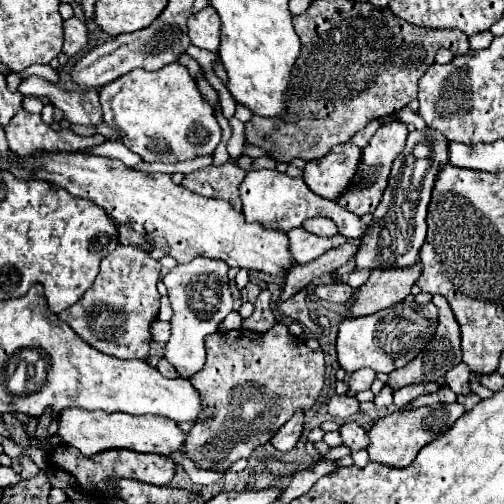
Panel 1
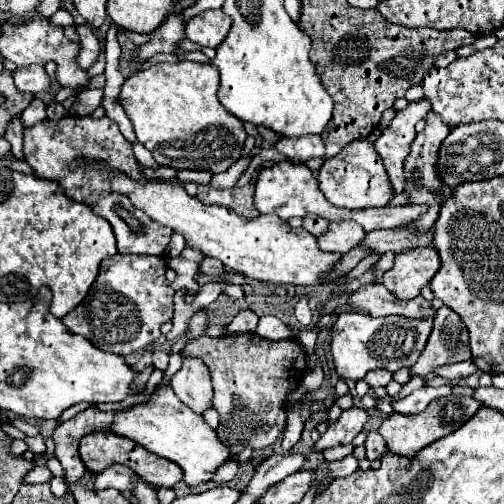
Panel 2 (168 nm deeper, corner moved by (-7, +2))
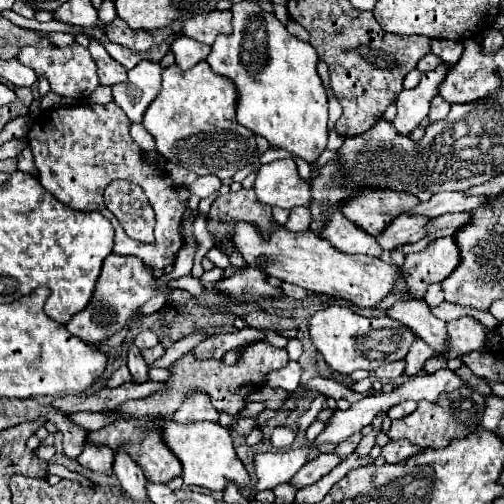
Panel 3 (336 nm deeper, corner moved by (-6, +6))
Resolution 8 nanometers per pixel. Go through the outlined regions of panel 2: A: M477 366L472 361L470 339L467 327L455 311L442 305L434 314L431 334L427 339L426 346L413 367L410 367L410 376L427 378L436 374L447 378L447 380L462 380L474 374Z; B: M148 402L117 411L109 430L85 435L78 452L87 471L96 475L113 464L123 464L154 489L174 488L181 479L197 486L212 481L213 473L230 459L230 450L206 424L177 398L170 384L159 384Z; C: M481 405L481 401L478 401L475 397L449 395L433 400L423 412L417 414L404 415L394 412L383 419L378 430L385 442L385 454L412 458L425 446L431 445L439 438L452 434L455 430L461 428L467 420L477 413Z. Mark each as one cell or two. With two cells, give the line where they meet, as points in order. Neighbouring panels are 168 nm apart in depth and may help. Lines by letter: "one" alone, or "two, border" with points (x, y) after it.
A: two, border (471, 359), (441, 365), (433, 373)
B: two, border (105, 432), (128, 437), (152, 453), (170, 459), (180, 467), (183, 478)
C: one

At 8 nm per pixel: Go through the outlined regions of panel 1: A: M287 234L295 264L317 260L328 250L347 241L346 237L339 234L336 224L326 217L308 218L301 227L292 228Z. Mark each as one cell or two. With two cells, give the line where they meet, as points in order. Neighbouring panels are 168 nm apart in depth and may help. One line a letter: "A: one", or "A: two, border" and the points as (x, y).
A: two, border (300, 227), (318, 236), (338, 234)

